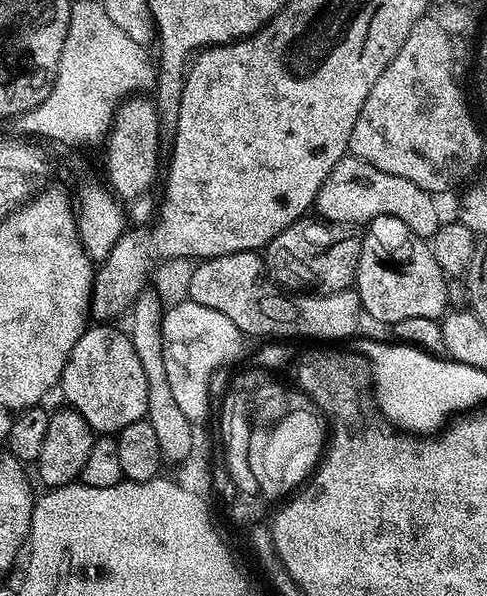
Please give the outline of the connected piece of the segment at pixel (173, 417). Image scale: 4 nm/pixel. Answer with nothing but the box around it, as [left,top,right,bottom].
[127,285,195,465]

